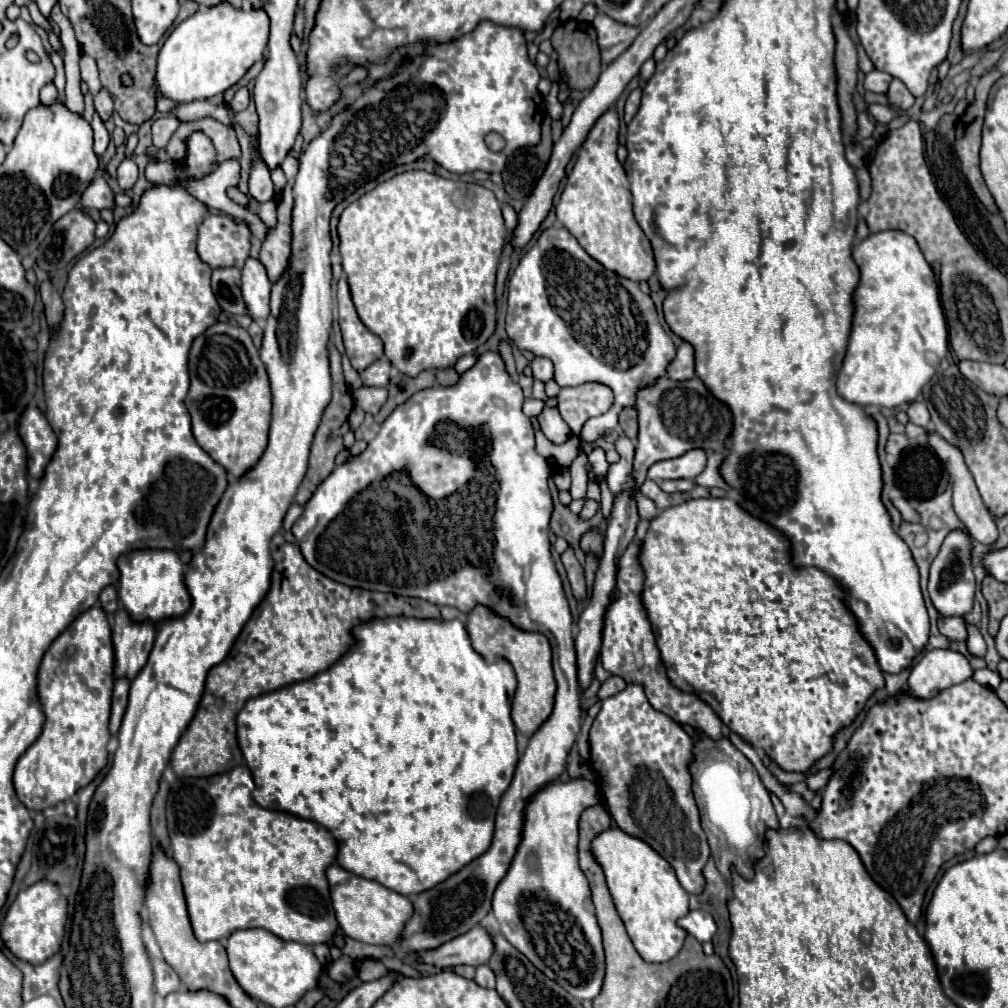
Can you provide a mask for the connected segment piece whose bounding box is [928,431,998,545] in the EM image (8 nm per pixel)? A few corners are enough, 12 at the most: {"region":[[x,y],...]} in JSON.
{"region":[[928,431],[952,479],[952,503],[972,539],[994,545],[998,529],[958,447]]}

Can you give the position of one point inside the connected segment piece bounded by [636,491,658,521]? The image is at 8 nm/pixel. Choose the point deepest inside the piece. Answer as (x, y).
(647, 509)

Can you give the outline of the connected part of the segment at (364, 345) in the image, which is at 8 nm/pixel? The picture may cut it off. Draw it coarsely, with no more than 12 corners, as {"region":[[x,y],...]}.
{"region":[[346,275],[336,305],[346,355],[356,371],[384,353],[380,337],[360,321]]}

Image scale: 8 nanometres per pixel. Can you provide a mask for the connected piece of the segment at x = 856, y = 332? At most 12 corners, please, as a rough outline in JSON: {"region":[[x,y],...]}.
{"region":[[870,233],[836,387],[902,407],[950,349],[916,239]]}

